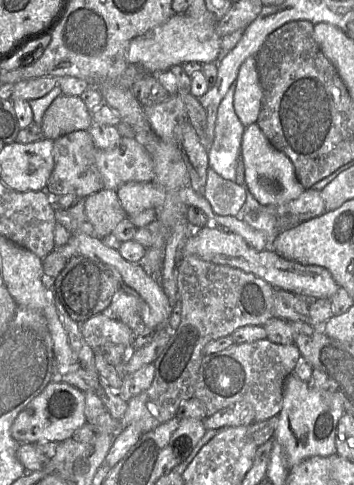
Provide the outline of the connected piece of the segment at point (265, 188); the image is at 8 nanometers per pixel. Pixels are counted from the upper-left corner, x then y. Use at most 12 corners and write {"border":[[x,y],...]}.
{"border":[[256,123],[241,141],[244,180],[263,206],[305,188]]}

